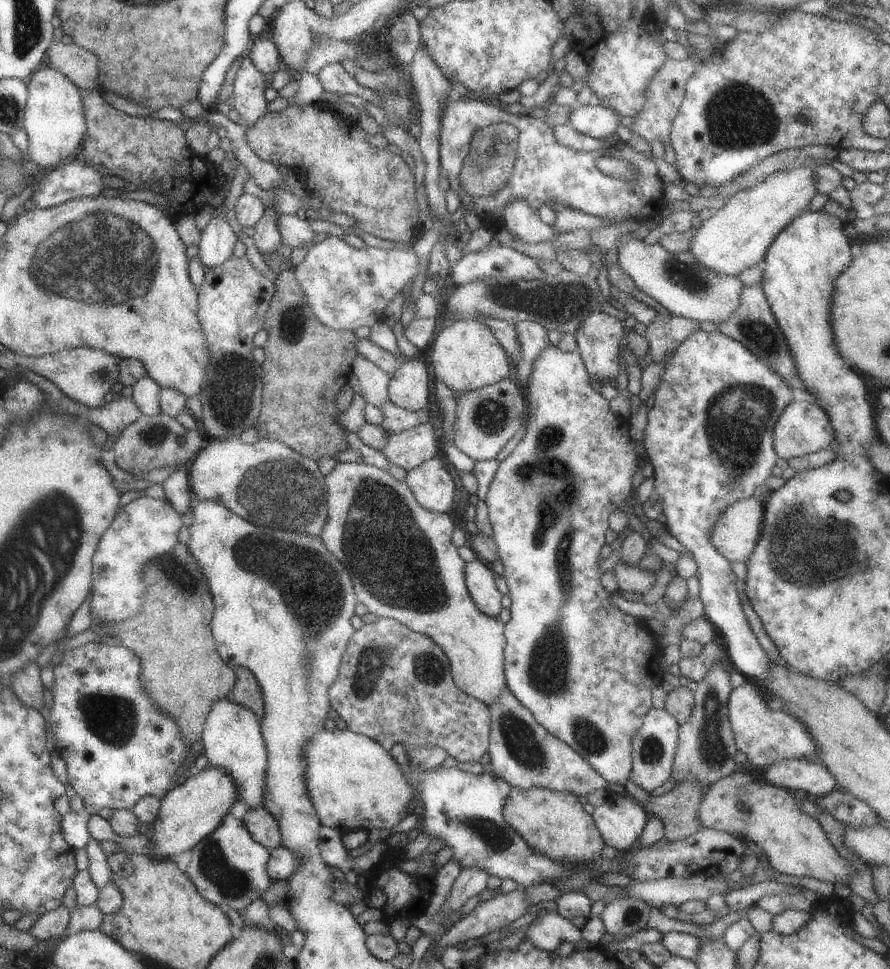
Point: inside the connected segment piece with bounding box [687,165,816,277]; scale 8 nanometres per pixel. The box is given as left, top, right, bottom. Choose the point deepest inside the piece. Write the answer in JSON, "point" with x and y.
{"point":[736,236]}

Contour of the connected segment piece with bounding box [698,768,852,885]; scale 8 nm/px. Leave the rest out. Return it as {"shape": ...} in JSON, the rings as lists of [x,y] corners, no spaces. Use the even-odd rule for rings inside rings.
{"shape":[[[737,768],[730,775],[704,788],[698,806],[698,819],[705,829],[721,831],[755,843],[768,866],[785,876],[807,876],[835,884],[848,884],[850,863],[836,853],[819,823],[799,805],[792,791],[757,781]]]}

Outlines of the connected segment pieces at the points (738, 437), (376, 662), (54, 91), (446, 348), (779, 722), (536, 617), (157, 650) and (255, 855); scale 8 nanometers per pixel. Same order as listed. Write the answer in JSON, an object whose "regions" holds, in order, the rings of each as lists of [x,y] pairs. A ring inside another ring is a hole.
{"regions":[[[[697,329],[677,345],[673,357],[665,366],[653,393],[655,402],[647,410],[643,428],[644,454],[653,468],[653,492],[659,496],[662,514],[666,518],[663,525],[677,542],[689,550],[695,562],[694,576],[699,582],[698,599],[703,607],[703,616],[723,636],[726,656],[733,668],[757,683],[762,682],[766,675],[768,658],[747,626],[729,561],[711,546],[708,532],[724,508],[732,502],[751,497],[753,490],[771,475],[777,457],[772,447],[772,428],[781,411],[792,401],[791,392],[793,389],[746,346],[717,331]]],[[[377,617],[372,623],[363,623],[357,630],[353,631],[341,655],[337,676],[329,685],[326,695],[330,707],[333,708],[333,710],[337,712],[338,717],[345,722],[347,729],[374,740],[386,751],[394,744],[402,744],[406,750],[415,747],[439,747],[447,753],[447,756],[454,758],[456,762],[477,763],[488,747],[490,712],[488,711],[487,705],[479,702],[476,698],[466,695],[455,686],[455,683],[452,681],[447,657],[438,644],[435,644],[428,636],[413,632],[404,624],[390,619],[389,617]]],[[[42,63],[28,76],[22,127],[27,149],[22,154],[26,163],[51,170],[75,156],[86,133],[82,97],[79,89],[63,73]]],[[[469,317],[452,321],[439,330],[429,342],[429,366],[434,377],[453,392],[467,392],[511,377],[511,360],[501,348],[490,328]]],[[[743,682],[729,691],[726,715],[737,751],[743,752],[746,760],[749,760],[758,772],[785,759],[805,757],[818,762],[814,742],[796,717],[783,709],[768,710],[766,704],[765,698],[753,682]]],[[[547,345],[535,357],[531,363],[531,372],[524,386],[523,395],[526,401],[525,434],[517,442],[515,448],[508,456],[498,462],[493,478],[488,485],[484,500],[487,508],[487,522],[491,526],[491,538],[496,546],[499,562],[503,565],[503,578],[508,591],[506,594],[511,600],[508,607],[510,618],[504,624],[502,632],[504,638],[504,679],[505,687],[519,702],[528,708],[533,718],[558,741],[564,742],[571,747],[583,760],[608,783],[616,782],[624,784],[628,780],[628,774],[632,765],[630,742],[634,734],[641,726],[643,717],[650,710],[651,690],[659,685],[662,680],[662,668],[659,662],[660,652],[654,647],[651,634],[641,620],[631,617],[617,609],[609,601],[609,593],[603,589],[599,578],[601,578],[601,557],[599,550],[605,539],[603,533],[608,528],[608,516],[618,506],[623,505],[626,498],[632,494],[632,478],[637,472],[638,458],[634,450],[633,441],[629,438],[628,419],[617,416],[609,410],[608,400],[591,389],[589,385],[590,376],[585,370],[580,352],[561,352],[554,345]],[[639,648],[649,648],[649,658],[639,654]],[[541,688],[559,688],[559,692],[543,692]]],[[[177,543],[171,552],[154,559],[151,563],[146,564],[142,570],[142,577],[147,583],[146,594],[142,596],[142,610],[131,617],[130,619],[123,619],[120,622],[123,624],[117,624],[110,634],[107,636],[117,638],[119,644],[122,647],[128,648],[131,652],[138,656],[141,664],[141,676],[143,676],[143,684],[140,684],[142,691],[151,699],[151,702],[162,712],[167,713],[177,724],[180,735],[184,740],[184,743],[188,746],[188,750],[193,742],[200,738],[200,732],[202,731],[206,714],[209,712],[210,706],[216,703],[216,700],[222,699],[227,692],[231,690],[231,687],[235,684],[236,674],[234,673],[234,667],[225,664],[219,655],[213,650],[213,638],[211,638],[211,632],[209,632],[209,620],[211,620],[211,612],[213,612],[213,604],[211,604],[211,598],[209,598],[209,592],[207,592],[207,583],[204,574],[198,567],[196,560],[191,556],[188,548],[183,543]],[[159,624],[165,624],[167,630],[163,632]]],[[[227,813],[211,834],[189,849],[189,862],[184,873],[203,900],[209,900],[223,912],[229,908],[238,912],[254,898],[260,898],[260,894],[269,886],[271,880],[266,873],[268,858],[269,850],[249,836],[243,821]]]]}

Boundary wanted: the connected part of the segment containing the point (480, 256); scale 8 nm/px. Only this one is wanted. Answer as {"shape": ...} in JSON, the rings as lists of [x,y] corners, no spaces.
{"shape":[[[490,242],[479,252],[467,253],[459,261],[451,263],[448,270],[448,284],[461,284],[479,277],[503,277],[506,279],[540,279],[545,273],[538,267],[538,264],[522,252],[516,251],[511,247],[493,244]]]}

